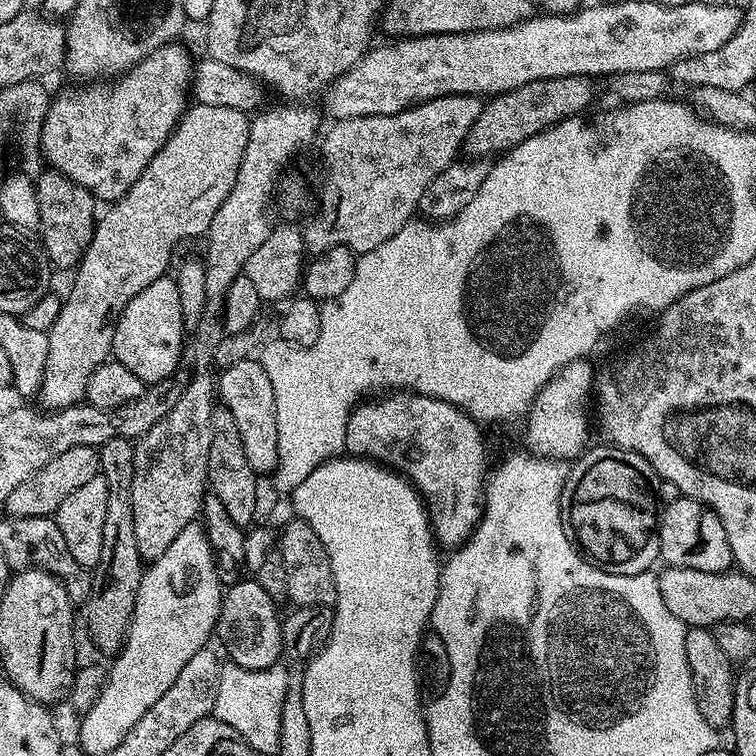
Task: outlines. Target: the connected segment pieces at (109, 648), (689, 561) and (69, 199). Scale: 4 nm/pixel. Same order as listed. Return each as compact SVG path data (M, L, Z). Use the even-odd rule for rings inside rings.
M126 437L111 438L98 448L100 453L100 475L106 478L106 523L102 525L102 558L92 576L92 593L88 595L88 636L92 644L107 658L115 657L128 638L128 627L134 614L134 602L138 602L138 586L144 574L145 561L138 554L138 538L134 538L134 454L133 441Z
M681 496L674 502L663 505L658 516L660 534L660 560L674 568L693 568L707 572L726 572L734 561L726 530L712 509L704 507L691 496Z
M44 170L40 177L35 177L34 183L40 215L38 236L42 241L44 255L53 269L75 269L92 241L98 219L98 201L90 194L90 190L78 186L78 182L55 170Z

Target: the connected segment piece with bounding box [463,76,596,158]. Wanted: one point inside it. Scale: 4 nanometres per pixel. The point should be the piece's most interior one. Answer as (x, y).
(506, 120)

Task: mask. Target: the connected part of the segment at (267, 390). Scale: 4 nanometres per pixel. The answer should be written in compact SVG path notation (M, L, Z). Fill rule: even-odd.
M259 359L238 362L223 369L218 376L218 400L230 410L234 426L238 426L238 434L242 434L242 450L246 454L248 465L258 474L275 473L280 458L274 386L270 386L270 378L266 378L266 370L260 365Z

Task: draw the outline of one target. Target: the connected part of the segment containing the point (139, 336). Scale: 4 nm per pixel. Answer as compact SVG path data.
M175 279L155 280L150 282L150 286L146 286L146 290L142 290L142 294L130 298L126 310L122 310L122 314L116 319L112 356L118 362L122 362L126 370L138 374L138 378L143 380L145 385L162 383L181 367L180 355L184 352L184 339L186 339L186 333L182 322L182 302L178 298L178 286Z

